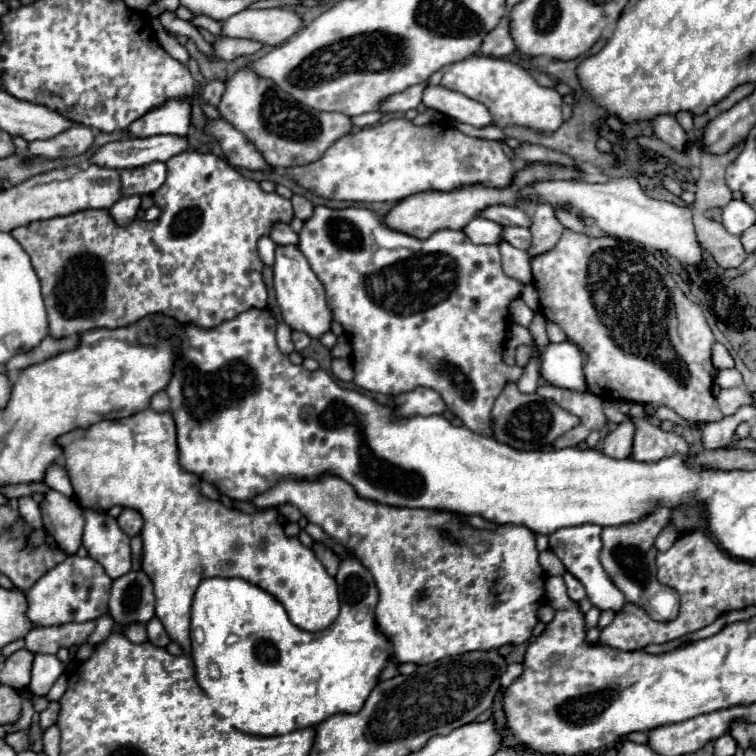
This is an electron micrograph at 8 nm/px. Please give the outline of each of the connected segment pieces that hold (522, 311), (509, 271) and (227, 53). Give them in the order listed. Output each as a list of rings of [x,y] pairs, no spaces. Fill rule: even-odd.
[[[516,298],[512,304],[510,304],[510,318],[514,324],[522,324],[522,326],[530,326],[532,322],[532,316],[534,312],[522,302],[522,298]]]
[[[500,242],[500,254],[502,254],[502,270],[506,276],[520,280],[522,284],[532,282],[532,270],[530,270],[530,254],[524,250],[514,248],[508,242]]]
[[[220,36],[214,44],[214,54],[222,60],[234,60],[238,56],[250,56],[250,54],[256,54],[262,44],[260,42],[254,42],[254,40],[240,40],[240,38],[226,38],[226,36]]]

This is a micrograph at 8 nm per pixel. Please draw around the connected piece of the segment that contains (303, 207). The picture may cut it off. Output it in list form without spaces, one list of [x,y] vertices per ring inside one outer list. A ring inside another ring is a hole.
[[[294,194],[292,196],[292,206],[294,206],[294,214],[300,218],[300,220],[308,220],[308,216],[312,216],[312,202],[310,200],[306,200],[304,196],[300,196],[300,194]]]

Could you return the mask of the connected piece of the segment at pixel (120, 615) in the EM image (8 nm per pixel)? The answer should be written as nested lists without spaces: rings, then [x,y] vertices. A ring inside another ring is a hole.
[[[132,570],[114,580],[108,612],[116,620],[116,630],[132,622],[148,622],[154,616],[154,590],[150,578],[140,572]]]

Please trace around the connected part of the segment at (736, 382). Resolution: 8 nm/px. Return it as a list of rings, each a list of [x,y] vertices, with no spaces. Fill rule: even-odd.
[[[736,368],[720,370],[720,372],[718,372],[718,378],[716,378],[716,384],[718,384],[720,388],[734,388],[734,386],[742,386],[742,374],[740,374]]]

